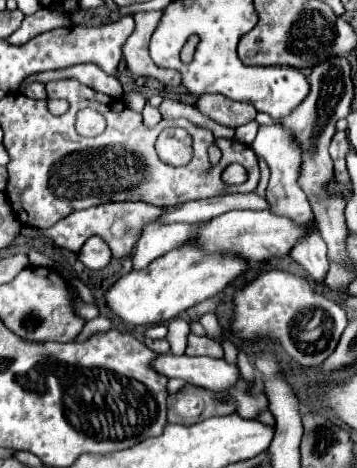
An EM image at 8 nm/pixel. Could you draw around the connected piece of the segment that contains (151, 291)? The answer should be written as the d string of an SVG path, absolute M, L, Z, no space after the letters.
M173 249L151 261L149 267L131 271L117 279L103 297L107 309L121 321L129 325L157 325L167 323L181 311L215 297L245 269L247 263L241 257L207 255L199 253L199 249Z

